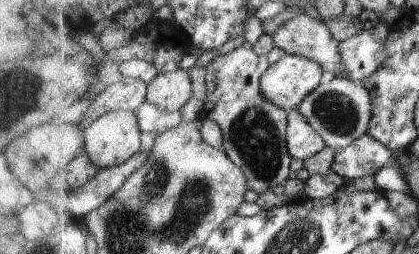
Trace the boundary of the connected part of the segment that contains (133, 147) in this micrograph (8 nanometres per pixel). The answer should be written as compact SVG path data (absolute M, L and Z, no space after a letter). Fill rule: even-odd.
M136 108L116 110L100 116L85 128L84 153L99 167L100 170L115 168L126 163L140 151L140 135Z

